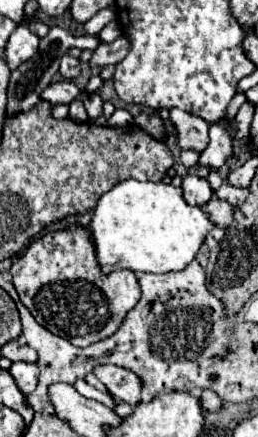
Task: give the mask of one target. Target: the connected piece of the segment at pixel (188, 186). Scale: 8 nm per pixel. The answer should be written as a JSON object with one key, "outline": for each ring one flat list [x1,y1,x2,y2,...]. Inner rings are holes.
{"outline":[[187,175,187,177,183,177,181,189,183,189,183,199,185,199,189,205,193,205,193,207,195,207,195,205,203,207,203,205,213,197,213,191,211,191,207,179,201,179,201,177,197,177,197,175]]}

